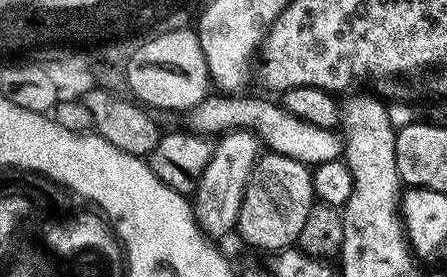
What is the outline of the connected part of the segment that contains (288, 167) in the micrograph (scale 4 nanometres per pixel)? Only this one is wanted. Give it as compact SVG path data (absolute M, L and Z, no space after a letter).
M271 152L261 153L256 160L240 209L238 234L260 250L275 252L295 247L300 241L306 216L314 205L316 193L312 187L312 170L290 156Z

